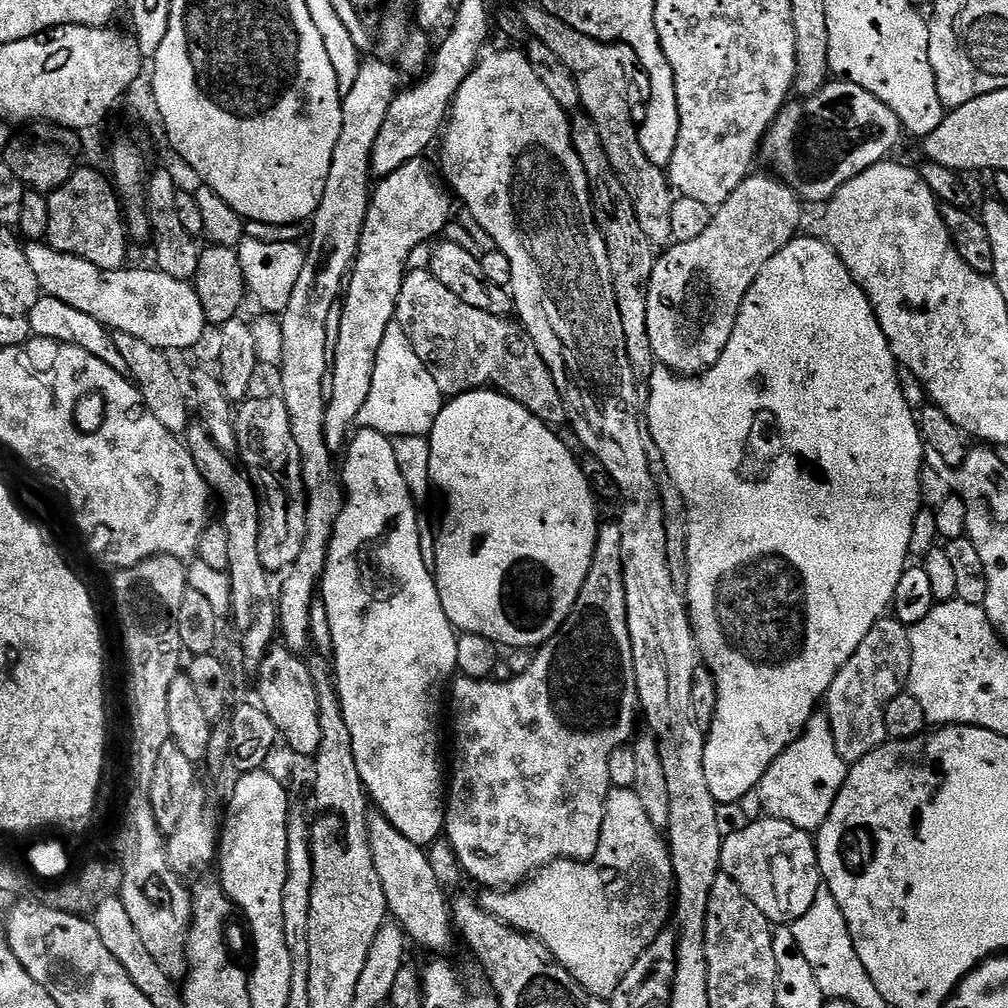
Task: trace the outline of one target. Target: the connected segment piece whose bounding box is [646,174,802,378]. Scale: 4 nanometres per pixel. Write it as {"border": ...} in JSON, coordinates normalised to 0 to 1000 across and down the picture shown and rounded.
{"border":[[[744,173],[739,177],[736,185],[732,185],[732,188],[728,188],[728,192],[724,192],[724,196],[720,196],[720,200],[716,205],[707,209],[704,224],[700,224],[699,230],[696,231],[696,236],[688,236],[688,240],[681,240],[680,242],[668,241],[659,252],[663,254],[657,255],[656,258],[654,255],[647,263],[647,275],[643,285],[643,303],[641,304],[641,327],[645,331],[645,343],[647,344],[647,350],[651,352],[652,362],[665,366],[666,369],[671,370],[673,373],[693,375],[703,365],[709,363],[712,355],[716,355],[716,351],[728,331],[728,323],[732,319],[734,305],[744,288],[744,284],[748,284],[748,280],[754,275],[756,268],[764,260],[764,256],[768,256],[768,252],[772,252],[772,248],[776,248],[785,238],[790,237],[795,229],[794,205],[796,205],[796,199],[789,188],[783,187],[777,180],[771,179],[769,176],[763,175],[764,177],[762,177],[750,174]]]}

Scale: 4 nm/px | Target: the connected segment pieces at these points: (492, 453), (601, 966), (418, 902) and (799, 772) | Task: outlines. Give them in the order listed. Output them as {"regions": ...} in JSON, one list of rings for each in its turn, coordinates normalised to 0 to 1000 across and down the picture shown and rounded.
{"regions":[[[[473,387],[447,394],[423,434],[427,442],[429,479],[432,487],[440,491],[440,517],[438,515],[435,520],[431,564],[433,584],[438,593],[438,605],[442,605],[442,613],[446,613],[449,623],[457,628],[477,630],[493,641],[501,639],[504,643],[535,644],[536,640],[543,637],[560,620],[573,597],[573,589],[577,585],[577,577],[581,577],[581,569],[585,569],[589,542],[591,533],[595,531],[597,516],[591,513],[591,496],[587,493],[582,470],[575,465],[575,460],[567,453],[566,446],[548,429],[551,428],[538,420],[533,413],[526,411],[522,403],[510,399],[499,389]]],[[[608,782],[603,787],[603,795],[601,796],[601,808],[597,815],[597,827],[593,835],[593,843],[588,847],[587,852],[582,855],[572,855],[569,853],[554,853],[551,857],[546,857],[542,861],[537,861],[535,865],[529,868],[527,873],[520,874],[515,881],[507,883],[480,883],[475,886],[474,895],[480,900],[491,913],[503,917],[504,920],[517,925],[522,929],[527,929],[529,933],[539,937],[541,944],[548,949],[552,955],[557,956],[559,960],[564,964],[580,980],[586,988],[596,990],[606,990],[609,982],[613,982],[613,978],[617,974],[617,970],[621,970],[621,966],[625,966],[625,962],[629,958],[629,954],[633,954],[633,950],[637,950],[637,946],[649,936],[655,925],[660,924],[664,920],[665,910],[669,905],[669,870],[667,868],[667,847],[663,843],[663,838],[657,832],[656,822],[649,819],[649,815],[645,815],[645,812],[641,809],[640,802],[637,801],[637,792],[633,792],[633,788],[624,782]]],[[[369,808],[365,811],[365,830],[367,831],[367,847],[371,847],[371,863],[375,863],[375,871],[379,871],[379,883],[383,887],[385,904],[388,912],[396,917],[410,938],[417,940],[426,940],[429,946],[440,946],[448,937],[450,918],[448,916],[448,903],[445,890],[442,888],[435,872],[431,871],[430,860],[425,854],[424,844],[418,838],[407,835],[396,823],[391,823],[381,810]]],[[[811,708],[804,712],[798,727],[760,764],[754,774],[752,791],[761,809],[767,813],[784,815],[792,823],[813,825],[819,815],[831,788],[841,771],[842,759],[827,740],[827,728],[823,724],[820,709]]]]}

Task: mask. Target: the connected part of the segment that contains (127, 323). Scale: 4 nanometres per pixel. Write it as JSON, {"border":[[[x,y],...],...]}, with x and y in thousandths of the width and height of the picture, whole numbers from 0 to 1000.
{"border":[[[32,240],[24,247],[43,293],[58,296],[81,312],[89,312],[112,330],[120,329],[160,347],[190,345],[207,324],[193,285],[186,278],[169,276],[154,265],[121,265],[101,268],[71,252],[62,252],[46,240]]]}

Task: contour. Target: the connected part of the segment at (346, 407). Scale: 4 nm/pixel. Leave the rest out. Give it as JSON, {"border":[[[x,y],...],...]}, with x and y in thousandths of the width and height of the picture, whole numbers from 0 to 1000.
{"border":[[[418,157],[411,161],[403,161],[399,169],[391,169],[391,173],[380,176],[369,188],[369,199],[363,212],[363,224],[359,228],[357,247],[353,253],[353,261],[343,279],[343,289],[335,306],[337,322],[335,323],[335,343],[327,350],[327,388],[324,390],[325,406],[323,407],[323,442],[331,450],[342,447],[343,441],[350,432],[351,422],[359,403],[363,403],[363,395],[367,395],[367,383],[371,379],[371,359],[375,355],[375,343],[379,343],[379,335],[385,325],[390,324],[395,304],[395,292],[399,292],[399,280],[406,269],[405,257],[412,252],[413,246],[420,244],[424,238],[439,231],[445,225],[444,213],[448,210],[448,202],[444,199],[445,188],[441,180],[435,174],[434,168]]]}

